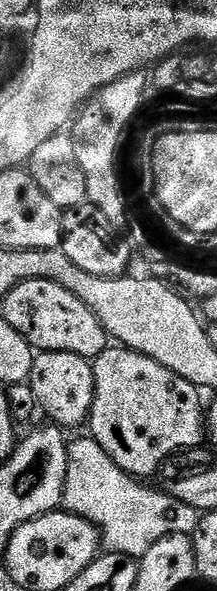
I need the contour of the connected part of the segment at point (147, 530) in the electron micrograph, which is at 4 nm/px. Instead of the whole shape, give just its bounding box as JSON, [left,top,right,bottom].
[63,436,201,560]

